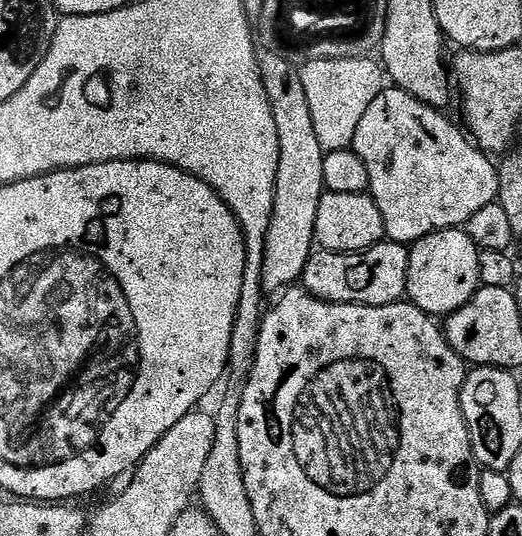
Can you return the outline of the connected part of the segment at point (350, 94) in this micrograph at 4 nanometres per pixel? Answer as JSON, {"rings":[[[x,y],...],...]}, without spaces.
{"rings":[[[368,58],[317,59],[304,64],[301,83],[305,83],[305,95],[309,98],[309,111],[313,114],[313,127],[321,142],[324,154],[352,148],[357,126],[369,103],[385,88],[385,73],[380,62]]]}

